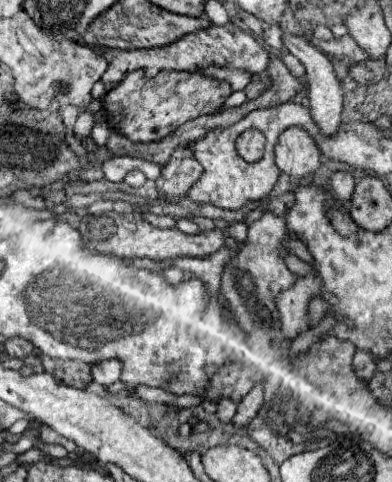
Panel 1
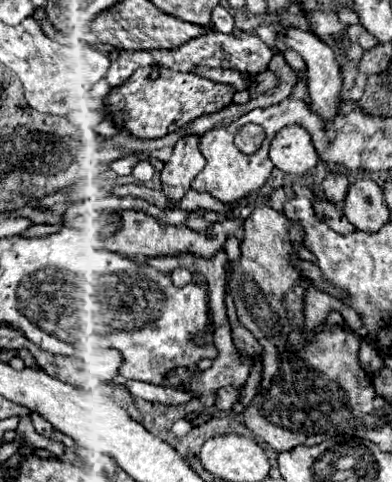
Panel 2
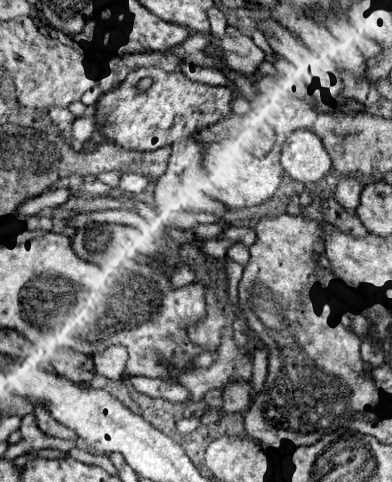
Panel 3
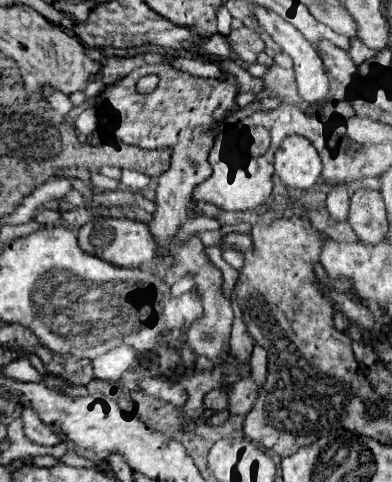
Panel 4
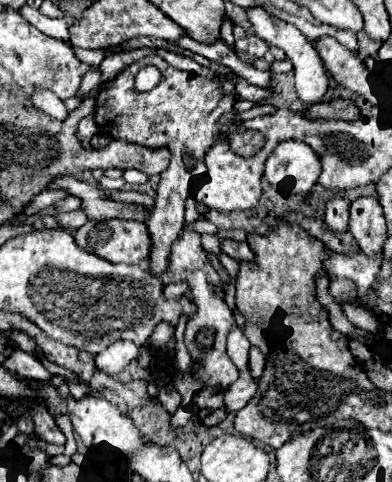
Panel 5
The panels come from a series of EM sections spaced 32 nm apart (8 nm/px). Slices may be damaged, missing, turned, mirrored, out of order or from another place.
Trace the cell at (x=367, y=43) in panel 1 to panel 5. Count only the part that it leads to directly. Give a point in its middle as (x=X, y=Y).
(x=370, y=0)

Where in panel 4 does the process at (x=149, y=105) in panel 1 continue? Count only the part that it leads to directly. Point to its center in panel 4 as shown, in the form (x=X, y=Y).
(x=182, y=112)

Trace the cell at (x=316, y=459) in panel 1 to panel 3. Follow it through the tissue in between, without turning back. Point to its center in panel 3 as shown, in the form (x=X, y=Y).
(x=337, y=475)

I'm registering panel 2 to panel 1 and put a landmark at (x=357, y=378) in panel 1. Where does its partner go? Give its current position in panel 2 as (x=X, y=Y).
(x=364, y=377)

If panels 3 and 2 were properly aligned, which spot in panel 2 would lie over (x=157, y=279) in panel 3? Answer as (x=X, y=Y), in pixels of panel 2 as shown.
(x=158, y=282)

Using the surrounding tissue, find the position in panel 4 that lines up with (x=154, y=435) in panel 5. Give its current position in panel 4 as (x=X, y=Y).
(x=155, y=427)

